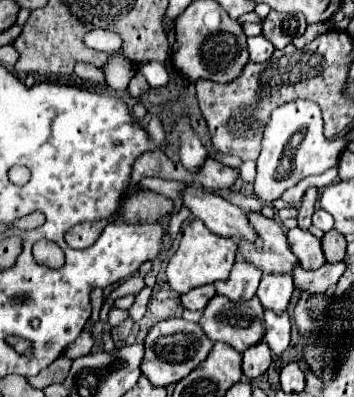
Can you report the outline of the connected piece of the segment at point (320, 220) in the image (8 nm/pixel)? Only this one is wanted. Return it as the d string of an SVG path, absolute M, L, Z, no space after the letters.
M317 209L313 213L313 225L319 227L319 229L323 229L323 231L331 231L333 229L333 219L331 219L331 215L327 211Z

